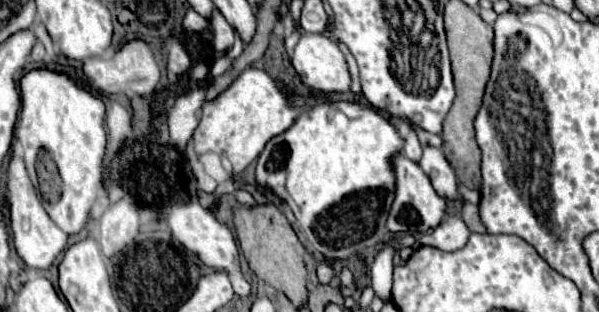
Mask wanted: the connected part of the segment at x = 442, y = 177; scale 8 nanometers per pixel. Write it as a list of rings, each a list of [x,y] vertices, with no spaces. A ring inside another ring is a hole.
[[[433,146],[423,148],[423,158],[419,162],[421,170],[429,176],[435,192],[445,198],[445,200],[455,200],[459,198],[459,184],[453,168],[445,160],[443,152]]]

